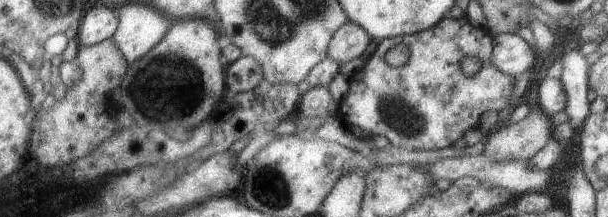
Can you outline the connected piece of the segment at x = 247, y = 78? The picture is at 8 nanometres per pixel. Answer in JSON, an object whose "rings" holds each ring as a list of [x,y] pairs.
{"rings":[[[241,56],[227,65],[229,92],[240,94],[258,87],[265,79],[263,66],[253,56]]]}

